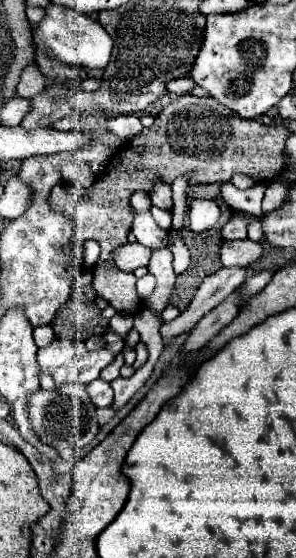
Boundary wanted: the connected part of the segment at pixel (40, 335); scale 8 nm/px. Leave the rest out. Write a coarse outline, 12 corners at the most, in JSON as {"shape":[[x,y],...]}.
{"shape":[[50,326],[36,328],[34,340],[44,348],[54,340]]}

